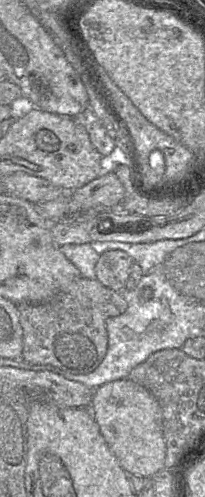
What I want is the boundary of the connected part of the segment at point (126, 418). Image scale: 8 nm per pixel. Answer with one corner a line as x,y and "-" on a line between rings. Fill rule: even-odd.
128,378
105,383
94,390
89,407
93,410
93,418
101,434
125,472
152,478
165,469
162,409
155,396
145,387

